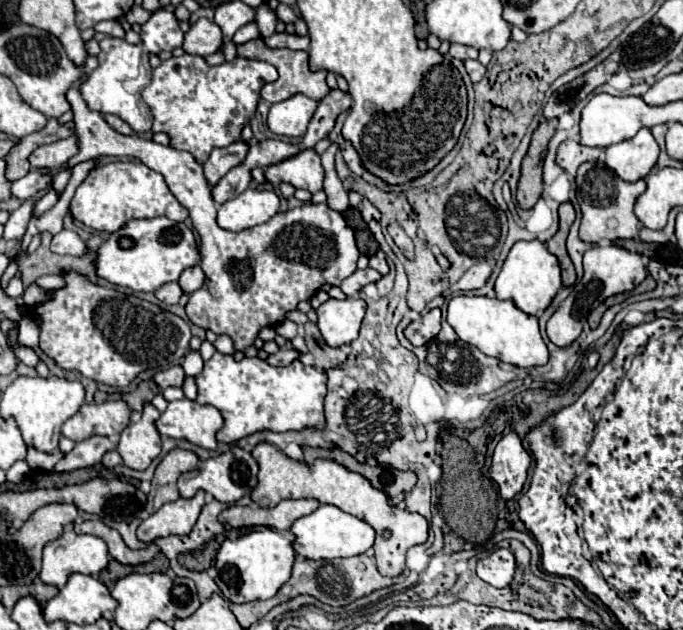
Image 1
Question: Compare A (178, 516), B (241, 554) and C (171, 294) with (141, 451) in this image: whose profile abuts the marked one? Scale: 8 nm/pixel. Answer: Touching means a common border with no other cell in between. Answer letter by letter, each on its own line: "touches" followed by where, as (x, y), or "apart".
A: apart
B: apart
C: apart

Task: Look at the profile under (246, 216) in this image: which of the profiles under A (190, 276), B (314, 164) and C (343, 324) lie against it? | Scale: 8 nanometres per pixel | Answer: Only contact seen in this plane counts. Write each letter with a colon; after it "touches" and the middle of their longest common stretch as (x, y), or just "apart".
A: apart
B: touches (263, 189)
C: apart

